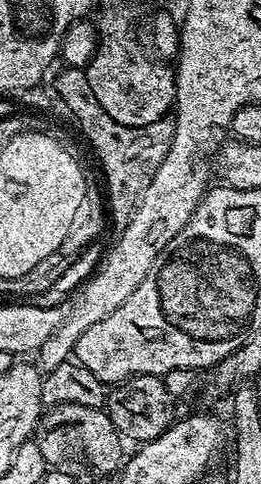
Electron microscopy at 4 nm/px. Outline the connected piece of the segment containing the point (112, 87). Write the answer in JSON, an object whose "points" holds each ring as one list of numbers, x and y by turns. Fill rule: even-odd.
{"points":[[106,18,97,23,96,29,100,35,98,49,84,67,96,104,100,104,116,124,125,126,147,126,167,117,175,109,175,71,138,47,128,23]]}

